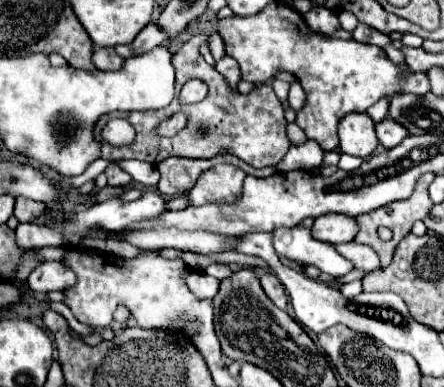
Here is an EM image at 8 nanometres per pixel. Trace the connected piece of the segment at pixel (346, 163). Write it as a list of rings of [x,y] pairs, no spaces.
[[[342,154],[340,162],[338,162],[338,168],[340,170],[356,170],[360,164],[362,164],[362,158],[350,156],[350,154]]]

